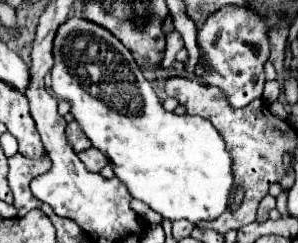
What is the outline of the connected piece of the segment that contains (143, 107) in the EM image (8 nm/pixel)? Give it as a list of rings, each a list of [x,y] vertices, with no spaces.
[[[68,18],[56,32],[56,38],[54,38],[54,66],[52,66],[52,72],[50,72],[50,78],[52,78],[52,94],[58,98],[58,100],[66,100],[72,104],[70,108],[70,114],[74,116],[74,120],[80,124],[82,132],[86,134],[86,138],[92,142],[94,148],[98,148],[102,154],[108,156],[108,160],[112,162],[114,166],[114,174],[120,178],[120,182],[128,188],[130,196],[132,198],[138,198],[142,200],[144,204],[148,204],[152,210],[160,212],[164,218],[170,218],[170,220],[180,220],[180,218],[186,218],[190,222],[198,222],[198,220],[214,220],[218,218],[224,210],[226,210],[226,204],[228,204],[228,192],[230,192],[230,186],[232,186],[232,172],[230,172],[230,154],[226,152],[226,146],[224,146],[224,140],[220,138],[218,130],[206,120],[206,118],[200,118],[200,116],[190,116],[190,114],[184,114],[184,116],[178,116],[174,112],[168,112],[164,110],[158,94],[154,92],[152,84],[144,78],[142,70],[138,68],[134,56],[130,54],[130,50],[112,34],[108,32],[104,26],[98,26],[98,24],[90,24],[88,20],[82,20],[82,18]]]

